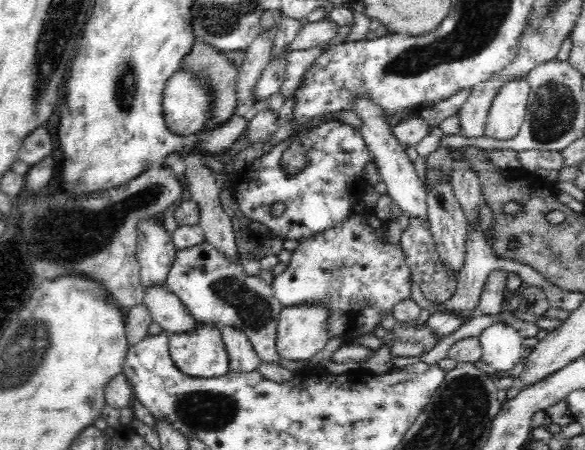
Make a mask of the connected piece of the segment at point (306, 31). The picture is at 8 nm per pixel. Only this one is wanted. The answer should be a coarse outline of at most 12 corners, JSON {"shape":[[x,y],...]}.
{"shape":[[327,19],[298,31],[289,52],[331,42],[340,28]]}

